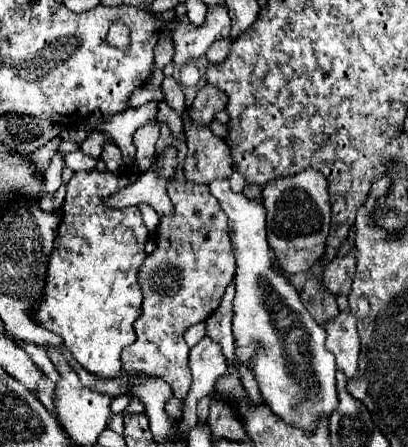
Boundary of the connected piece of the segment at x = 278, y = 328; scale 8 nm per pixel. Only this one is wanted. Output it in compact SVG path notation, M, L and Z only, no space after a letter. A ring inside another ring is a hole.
M227 178L213 180L209 190L227 214L231 246L237 258L233 300L235 344L245 346L249 342L261 342L261 352L257 352L251 360L251 368L263 402L289 424L313 430L317 420L323 416L329 418L333 406L337 406L335 358L325 348L325 330L311 318L299 300L297 290L273 264L273 252L267 244L265 232L263 200L251 200L245 194L235 194L229 188ZM301 362L305 362L303 370L299 370Z

